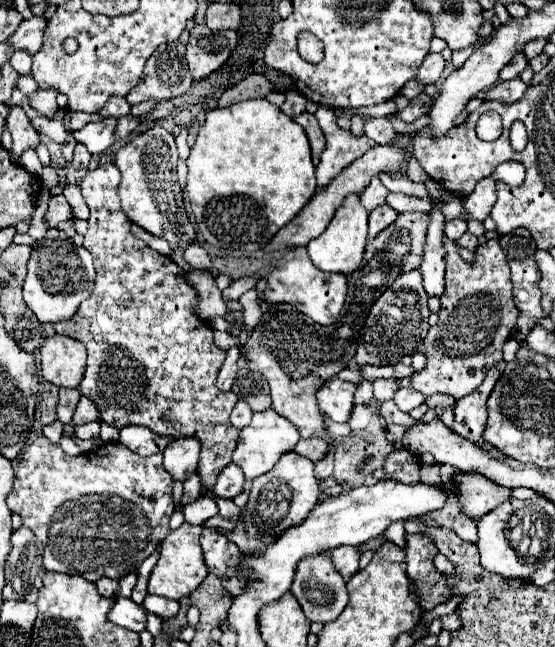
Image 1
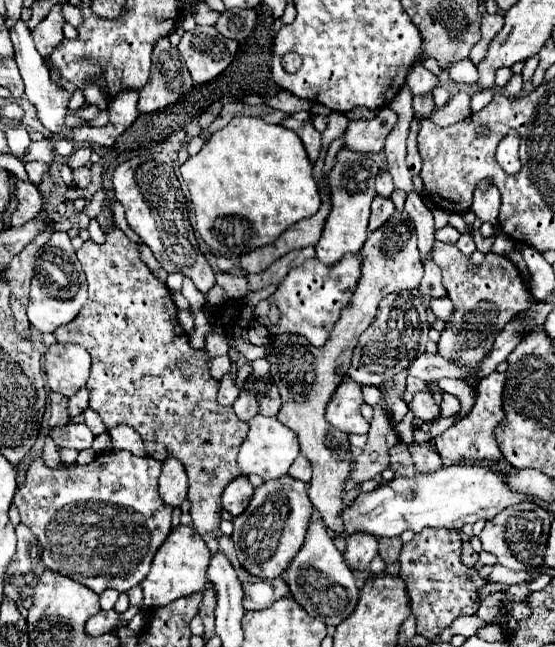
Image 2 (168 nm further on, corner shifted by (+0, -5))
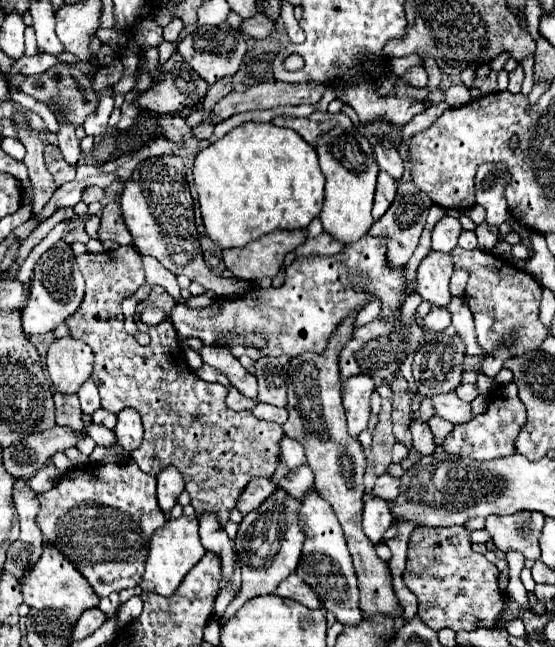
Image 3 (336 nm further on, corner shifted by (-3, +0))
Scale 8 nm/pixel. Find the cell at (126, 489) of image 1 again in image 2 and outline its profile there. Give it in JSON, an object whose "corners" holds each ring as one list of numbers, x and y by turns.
{"corners":[[128,451,102,453,88,465,60,463,56,469,48,467,42,455,38,455,28,465,26,481,18,487,14,505,22,523,38,537,44,565,50,571,62,573,98,595,104,589,116,589,122,593,144,581,158,547,172,529,172,507,166,505,158,493,160,471,162,463,154,457,134,457]]}

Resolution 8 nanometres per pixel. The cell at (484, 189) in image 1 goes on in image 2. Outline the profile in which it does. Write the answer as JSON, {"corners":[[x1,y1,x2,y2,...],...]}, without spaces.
{"corners":[[480,181,474,191,472,211,480,221,488,221,492,225,498,223,498,207,500,207,500,191,490,181]]}

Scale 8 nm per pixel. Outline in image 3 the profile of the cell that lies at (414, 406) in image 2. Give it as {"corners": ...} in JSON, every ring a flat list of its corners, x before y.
{"corners":[[437,394,437,396,431,396,431,402,433,402,433,408,435,408,435,414,439,414,441,418,449,420,451,424,463,424,463,422,469,422,473,420,473,412,471,412,471,404,463,402,457,394]]}

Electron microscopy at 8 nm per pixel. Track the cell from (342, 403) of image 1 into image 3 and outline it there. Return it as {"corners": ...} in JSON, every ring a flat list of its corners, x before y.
{"corners":[[351,376,343,380,343,406,347,412,347,430,353,438,357,438,369,422,371,410,369,410,369,398,375,390,375,380,371,376]]}

